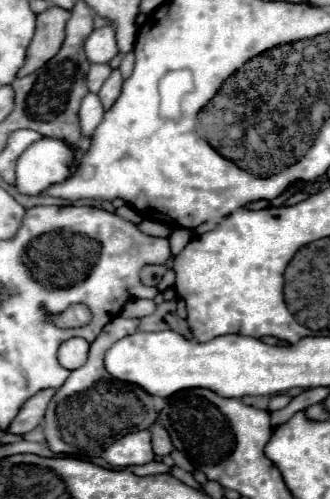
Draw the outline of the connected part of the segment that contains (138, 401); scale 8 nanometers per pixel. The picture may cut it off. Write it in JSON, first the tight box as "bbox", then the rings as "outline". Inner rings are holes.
{"bbox":[43,318,157,460],"outline":[[[113,318],[113,322],[109,322],[105,330],[97,336],[97,340],[91,344],[87,362],[81,368],[71,370],[65,384],[59,390],[55,390],[55,396],[47,406],[43,424],[51,452],[89,460],[93,456],[101,456],[113,444],[113,440],[129,432],[147,430],[153,426],[157,418],[153,398],[139,386],[135,388],[117,384],[103,368],[105,352],[123,336],[133,334],[137,330],[137,324],[139,318]]]}

